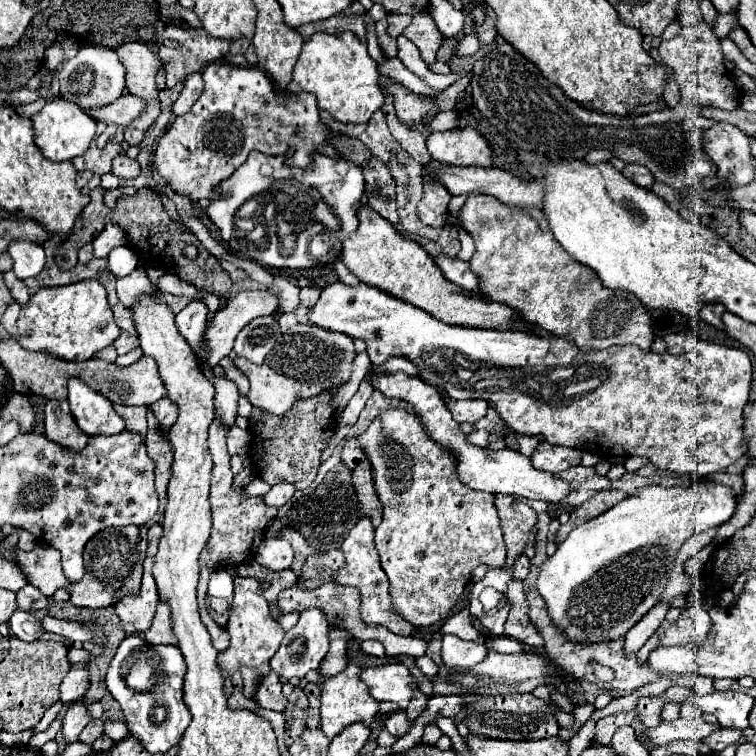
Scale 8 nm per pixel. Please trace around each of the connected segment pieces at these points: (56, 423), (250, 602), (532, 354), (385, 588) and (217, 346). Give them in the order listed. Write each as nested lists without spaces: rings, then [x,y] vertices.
[[[49,400],[45,404],[45,436],[65,448],[85,448],[89,436],[79,430],[67,400]]]
[[[235,578],[235,598],[233,598],[233,606],[229,610],[229,622],[227,622],[227,634],[231,638],[231,644],[225,652],[219,652],[217,658],[239,658],[239,672],[245,678],[245,696],[253,698],[255,690],[253,690],[253,680],[257,680],[257,676],[263,676],[265,672],[269,672],[269,660],[271,656],[277,652],[285,632],[279,626],[279,622],[271,616],[269,612],[269,604],[263,598],[263,586],[259,580],[253,578]]]
[[[335,282],[327,288],[323,288],[319,302],[311,308],[309,312],[309,322],[327,330],[335,330],[335,332],[343,332],[347,336],[353,338],[363,338],[367,342],[367,353],[373,364],[381,364],[391,356],[397,354],[405,354],[417,368],[419,374],[433,386],[441,388],[443,392],[447,392],[449,398],[481,398],[487,400],[501,416],[501,420],[515,430],[517,434],[529,434],[529,436],[541,436],[545,438],[549,444],[559,444],[559,446],[571,446],[571,448],[579,448],[583,452],[591,452],[597,456],[643,456],[647,458],[651,464],[655,464],[661,470],[669,470],[669,472],[677,472],[677,474],[715,474],[719,470],[725,470],[729,464],[737,462],[745,452],[747,452],[747,442],[743,438],[743,408],[749,404],[749,390],[751,390],[751,374],[753,374],[753,366],[751,360],[747,356],[745,350],[739,348],[729,348],[723,344],[715,344],[715,342],[699,342],[695,350],[681,354],[681,356],[673,356],[673,354],[655,354],[655,352],[645,352],[641,348],[629,348],[629,346],[609,346],[607,350],[579,350],[573,340],[563,338],[563,336],[539,336],[527,330],[481,330],[481,328],[463,328],[463,326],[451,326],[445,324],[437,318],[433,318],[431,314],[423,312],[421,308],[415,308],[379,288],[367,286],[367,284],[357,284],[357,286],[345,286],[343,282]]]
[[[365,516],[361,518],[355,528],[349,532],[349,536],[345,538],[343,546],[341,546],[343,554],[345,554],[345,564],[343,568],[337,572],[335,582],[337,584],[345,584],[345,586],[355,586],[361,592],[361,618],[367,624],[383,624],[387,626],[391,632],[401,634],[401,636],[411,636],[413,626],[409,622],[403,622],[403,618],[399,618],[399,614],[395,614],[391,610],[391,598],[389,598],[389,580],[381,568],[375,544],[373,544],[373,526],[371,520]]]
[[[245,290],[227,300],[223,310],[213,314],[211,326],[207,326],[205,340],[211,348],[211,368],[219,364],[233,350],[233,340],[257,316],[273,314],[279,306],[277,294],[271,290]]]

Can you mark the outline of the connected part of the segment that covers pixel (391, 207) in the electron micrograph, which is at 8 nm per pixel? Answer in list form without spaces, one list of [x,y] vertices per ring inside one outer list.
[[[371,158],[367,166],[363,166],[365,188],[369,194],[369,206],[379,212],[393,226],[399,224],[399,214],[395,206],[395,180],[389,174],[389,168],[381,164],[377,158]]]

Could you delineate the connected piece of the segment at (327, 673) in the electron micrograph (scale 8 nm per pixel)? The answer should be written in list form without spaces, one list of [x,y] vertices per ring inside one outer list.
[[[329,626],[329,640],[331,640],[331,648],[329,648],[327,658],[321,662],[321,668],[319,668],[323,678],[337,676],[347,666],[349,636],[345,636],[345,632],[341,632],[341,628]]]

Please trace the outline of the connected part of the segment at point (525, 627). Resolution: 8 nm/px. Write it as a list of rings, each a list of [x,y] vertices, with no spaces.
[[[509,580],[505,596],[511,604],[511,612],[505,622],[505,636],[527,646],[543,646],[539,632],[535,630],[535,626],[529,622],[529,616],[527,616],[527,600],[523,594],[523,582]]]

